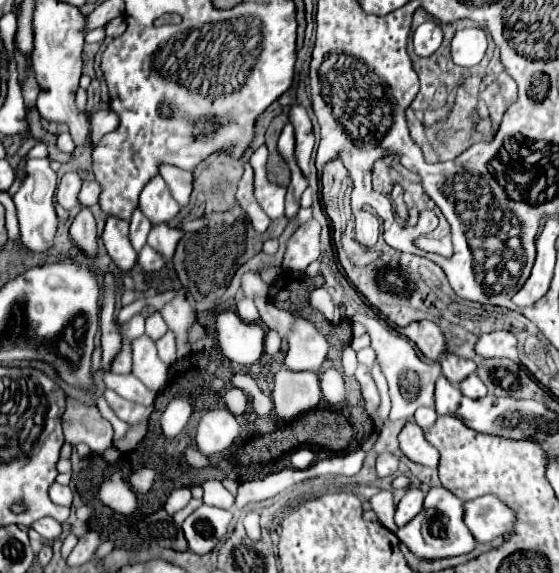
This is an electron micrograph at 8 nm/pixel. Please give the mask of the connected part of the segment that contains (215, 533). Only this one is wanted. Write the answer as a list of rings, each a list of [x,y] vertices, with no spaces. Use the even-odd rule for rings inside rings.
[[[201,505],[183,521],[183,533],[189,549],[197,555],[207,555],[227,533],[231,511]]]

